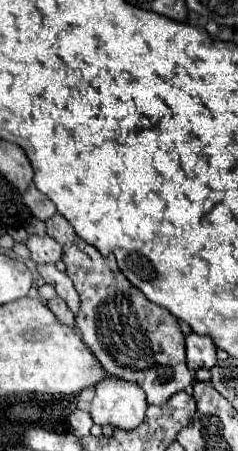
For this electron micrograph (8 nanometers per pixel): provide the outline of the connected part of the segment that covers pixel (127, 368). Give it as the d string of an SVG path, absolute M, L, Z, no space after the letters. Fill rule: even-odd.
M62 215L48 219L46 227L46 233L52 239L62 241L66 275L72 279L82 301L76 325L82 331L84 343L106 373L124 381L136 381L146 391L146 401L150 405L162 405L174 393L190 387L194 383L194 371L186 367L184 333L180 331L176 317L132 287L120 273L116 259L112 255L102 257L96 247L82 241Z

